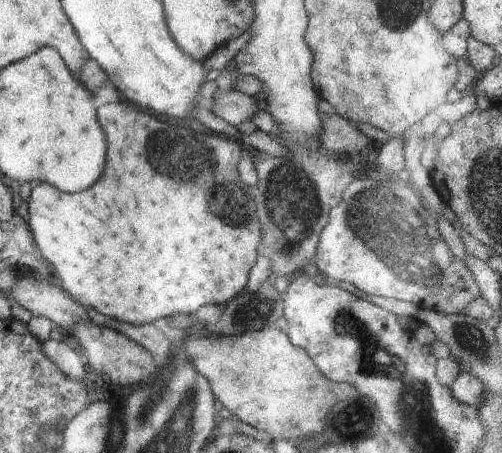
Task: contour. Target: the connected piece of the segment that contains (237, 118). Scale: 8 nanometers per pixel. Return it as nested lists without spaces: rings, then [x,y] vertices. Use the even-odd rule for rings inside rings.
[[[236,90],[229,94],[220,94],[216,102],[216,116],[232,126],[240,126],[247,120],[252,121],[258,111],[262,110],[260,99]]]

